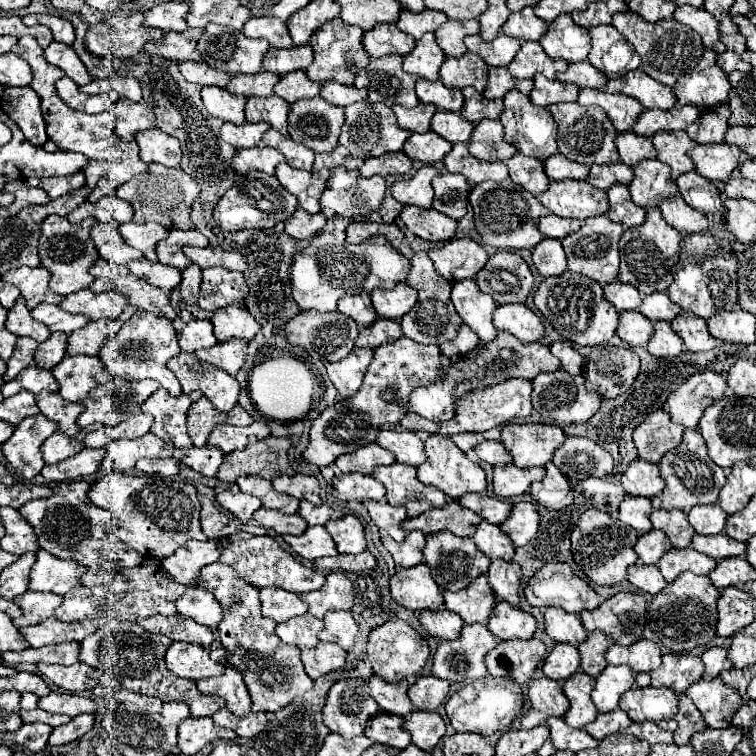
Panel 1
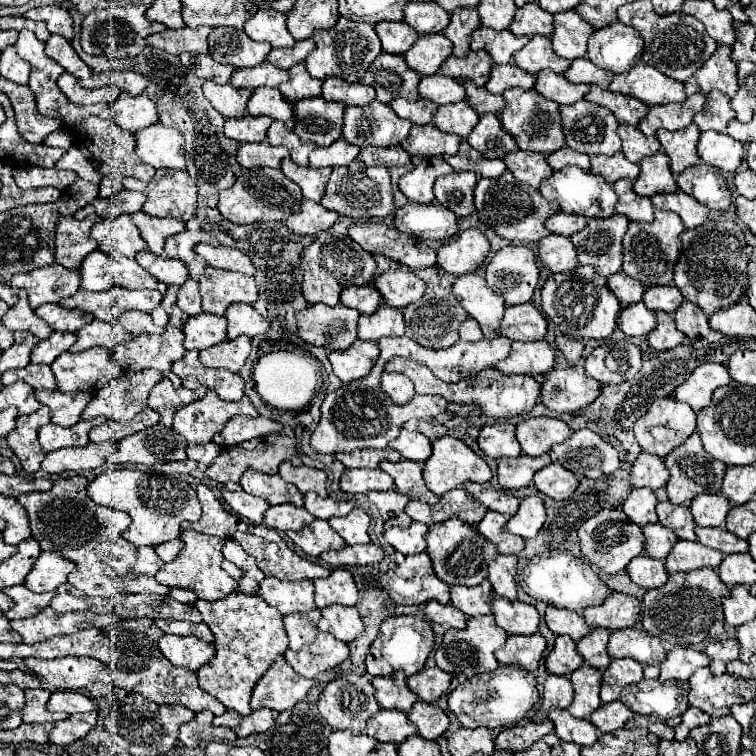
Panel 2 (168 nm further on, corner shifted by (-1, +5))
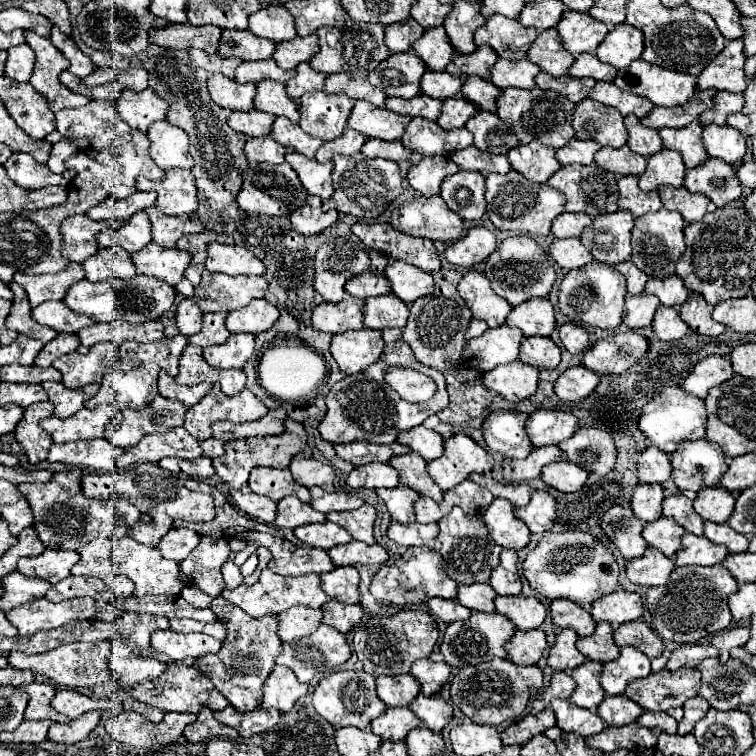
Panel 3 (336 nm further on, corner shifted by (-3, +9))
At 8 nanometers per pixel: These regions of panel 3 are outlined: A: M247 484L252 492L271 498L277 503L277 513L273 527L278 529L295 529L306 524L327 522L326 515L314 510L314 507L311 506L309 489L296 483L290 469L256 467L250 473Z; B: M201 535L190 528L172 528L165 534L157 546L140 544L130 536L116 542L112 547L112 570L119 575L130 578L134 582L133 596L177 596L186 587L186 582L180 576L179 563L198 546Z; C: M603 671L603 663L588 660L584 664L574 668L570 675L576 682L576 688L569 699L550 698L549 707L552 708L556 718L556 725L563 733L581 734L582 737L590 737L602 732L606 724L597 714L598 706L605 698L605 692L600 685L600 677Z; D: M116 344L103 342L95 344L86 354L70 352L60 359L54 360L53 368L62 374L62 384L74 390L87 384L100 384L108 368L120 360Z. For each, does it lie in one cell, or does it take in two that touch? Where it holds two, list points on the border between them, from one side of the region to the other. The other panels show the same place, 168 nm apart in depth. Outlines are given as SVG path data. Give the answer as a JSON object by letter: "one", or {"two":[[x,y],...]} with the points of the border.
{"A":{"two":[[276,502],[287,495],[295,495],[301,501],[310,503]]},"B":{"two":[[157,546],[157,549],[165,558],[179,562]]},"C":{"two":[[568,700],[580,707],[596,711]]},"D":"one"}

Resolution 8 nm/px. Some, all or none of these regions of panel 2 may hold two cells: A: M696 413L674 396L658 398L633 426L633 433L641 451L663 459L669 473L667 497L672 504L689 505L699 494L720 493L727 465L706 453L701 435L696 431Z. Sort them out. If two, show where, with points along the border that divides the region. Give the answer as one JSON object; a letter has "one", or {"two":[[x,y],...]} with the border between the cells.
{"A":{"two":[[695,431],[672,449],[664,459]]}}

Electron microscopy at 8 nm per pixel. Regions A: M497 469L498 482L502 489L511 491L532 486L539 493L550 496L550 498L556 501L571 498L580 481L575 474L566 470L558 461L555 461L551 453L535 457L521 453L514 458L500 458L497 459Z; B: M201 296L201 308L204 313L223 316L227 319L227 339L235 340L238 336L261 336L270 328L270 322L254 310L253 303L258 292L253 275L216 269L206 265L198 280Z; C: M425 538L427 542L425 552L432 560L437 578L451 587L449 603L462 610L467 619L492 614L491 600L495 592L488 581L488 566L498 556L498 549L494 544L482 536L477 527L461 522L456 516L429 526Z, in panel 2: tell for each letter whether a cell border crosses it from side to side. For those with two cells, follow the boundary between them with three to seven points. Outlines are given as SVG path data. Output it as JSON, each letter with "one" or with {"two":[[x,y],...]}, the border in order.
{"A":{"two":[[553,459],[533,476],[532,485]]},"B":{"two":[[252,305],[244,302],[234,302],[225,310],[224,314]]},"C":{"two":[[487,579],[482,579],[473,586],[461,584],[450,586]]}}

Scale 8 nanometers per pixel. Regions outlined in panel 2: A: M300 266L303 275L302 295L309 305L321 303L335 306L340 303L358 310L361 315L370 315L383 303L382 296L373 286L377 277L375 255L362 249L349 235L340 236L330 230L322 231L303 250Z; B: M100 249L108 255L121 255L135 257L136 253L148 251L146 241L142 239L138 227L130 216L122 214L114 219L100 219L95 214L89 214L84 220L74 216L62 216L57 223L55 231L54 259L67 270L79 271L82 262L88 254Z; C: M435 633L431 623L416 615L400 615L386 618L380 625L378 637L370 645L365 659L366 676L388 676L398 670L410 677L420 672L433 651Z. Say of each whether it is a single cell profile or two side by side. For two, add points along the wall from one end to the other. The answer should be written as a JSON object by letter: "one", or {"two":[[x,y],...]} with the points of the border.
{"A":{"two":[[372,283],[348,285],[339,294],[339,302]]},"B":{"two":[[101,220],[90,230],[90,236],[96,242],[98,248]]},"C":"one"}

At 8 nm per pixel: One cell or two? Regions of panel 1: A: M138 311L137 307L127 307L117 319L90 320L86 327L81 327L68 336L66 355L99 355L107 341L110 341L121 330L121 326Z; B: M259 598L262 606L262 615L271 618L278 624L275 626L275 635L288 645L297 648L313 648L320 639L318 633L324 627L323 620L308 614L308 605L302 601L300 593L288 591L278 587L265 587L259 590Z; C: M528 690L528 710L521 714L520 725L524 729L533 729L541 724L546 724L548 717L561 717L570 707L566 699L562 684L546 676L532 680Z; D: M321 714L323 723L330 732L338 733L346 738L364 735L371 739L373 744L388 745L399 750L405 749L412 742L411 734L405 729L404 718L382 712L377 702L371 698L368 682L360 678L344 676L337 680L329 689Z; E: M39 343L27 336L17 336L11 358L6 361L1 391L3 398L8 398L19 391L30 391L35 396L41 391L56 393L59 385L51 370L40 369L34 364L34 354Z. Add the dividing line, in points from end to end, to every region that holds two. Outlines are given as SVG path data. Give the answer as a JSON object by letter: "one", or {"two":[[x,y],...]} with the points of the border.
{"A":"one","B":{"two":[[307,614],[293,616],[277,623]]},"C":"one","D":{"two":[[381,712],[378,712],[364,726],[364,734]]},"E":{"two":[[33,364],[31,363],[19,374],[4,382]]}}

